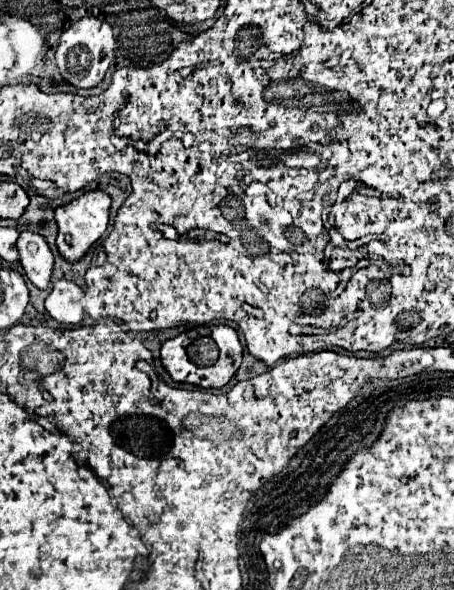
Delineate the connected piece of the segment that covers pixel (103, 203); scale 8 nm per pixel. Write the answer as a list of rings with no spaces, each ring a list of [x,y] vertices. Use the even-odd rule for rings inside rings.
[[[97,189],[97,191],[87,191],[79,199],[71,201],[67,205],[57,207],[57,211],[55,211],[55,221],[57,221],[57,227],[59,227],[57,249],[59,249],[61,257],[65,257],[69,263],[75,263],[75,261],[79,261],[89,251],[89,247],[107,229],[107,223],[109,223],[109,205],[111,205],[109,195]]]

